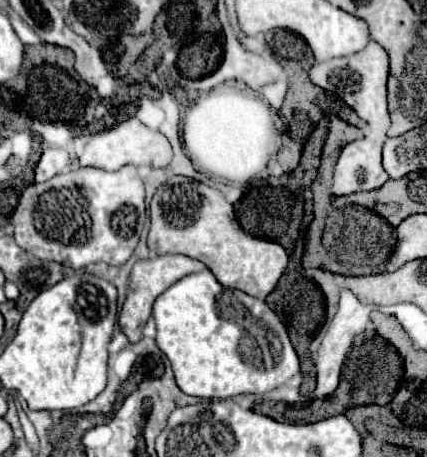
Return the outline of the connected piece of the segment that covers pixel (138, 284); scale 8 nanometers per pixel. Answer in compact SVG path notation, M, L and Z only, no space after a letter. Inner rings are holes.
M159 255L155 259L141 259L141 261L137 261L133 265L133 271L131 271L127 299L125 299L123 309L119 313L119 327L129 337L129 341L131 343L137 343L141 339L141 331L143 331L147 319L151 317L151 307L153 307L155 299L165 289L169 289L173 283L177 283L185 275L195 273L195 271L203 271L203 269L205 269L205 265L201 261L191 259L187 255Z

